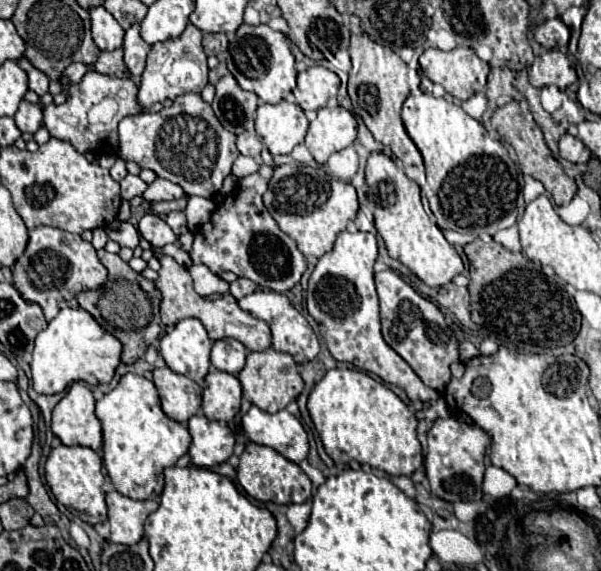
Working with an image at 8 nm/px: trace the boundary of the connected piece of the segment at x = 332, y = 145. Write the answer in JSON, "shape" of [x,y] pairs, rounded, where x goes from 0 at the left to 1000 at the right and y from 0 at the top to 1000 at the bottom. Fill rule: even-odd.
{"shape":[[[567,186],[534,189],[514,221],[507,256],[531,287],[541,287],[554,266],[584,256],[591,242],[594,214],[581,193]]]}

